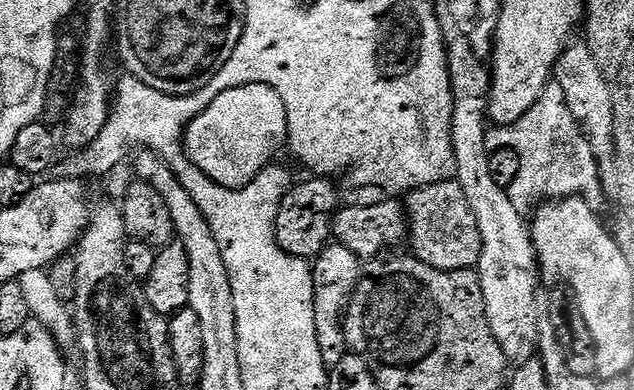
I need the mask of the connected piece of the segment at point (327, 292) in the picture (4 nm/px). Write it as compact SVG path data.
M328 243L314 258L315 275L315 326L317 327L317 347L321 347L321 359L328 367L341 363L348 353L347 337L343 334L343 314L351 303L351 296L361 280L360 258L338 243Z

